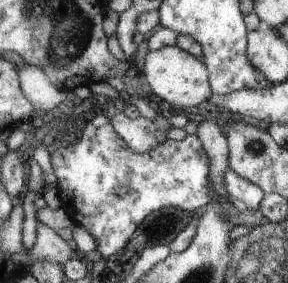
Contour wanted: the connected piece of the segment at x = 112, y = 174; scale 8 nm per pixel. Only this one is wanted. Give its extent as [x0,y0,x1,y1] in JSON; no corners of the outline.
[51,108,211,257]

